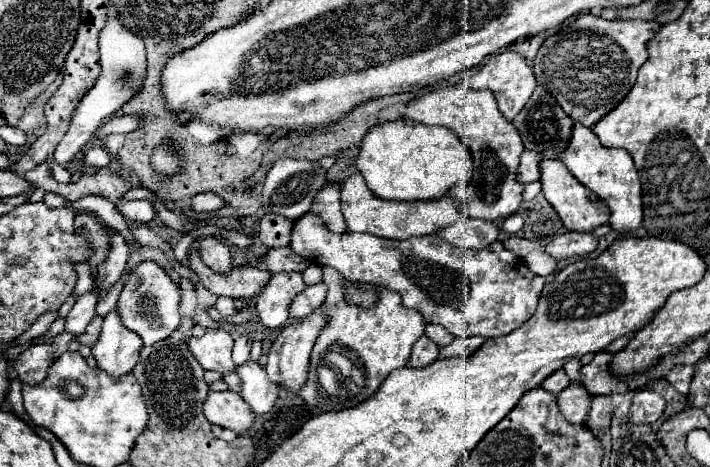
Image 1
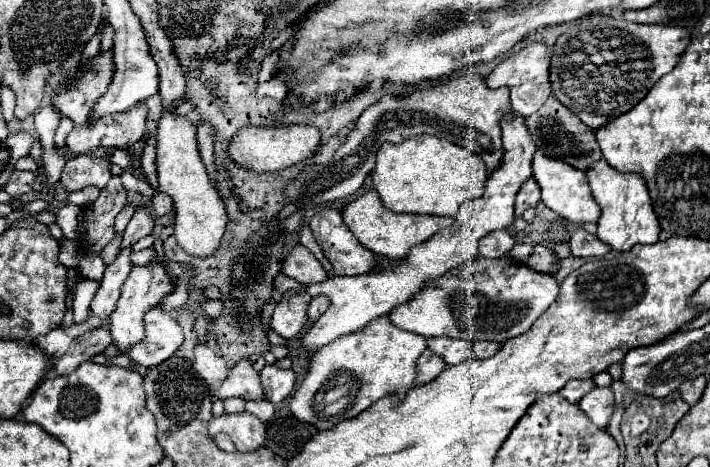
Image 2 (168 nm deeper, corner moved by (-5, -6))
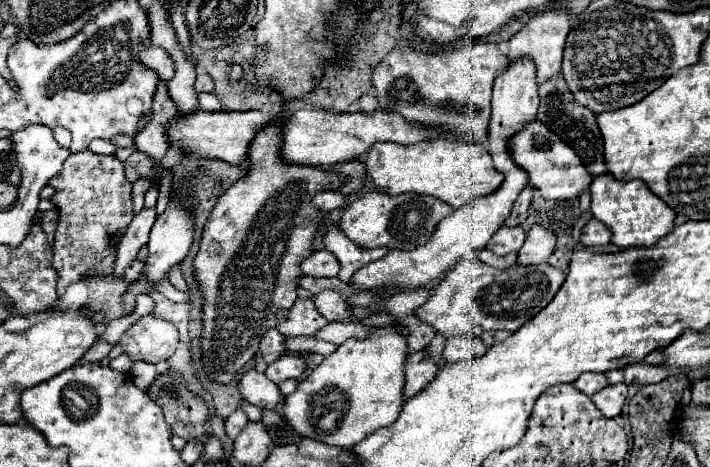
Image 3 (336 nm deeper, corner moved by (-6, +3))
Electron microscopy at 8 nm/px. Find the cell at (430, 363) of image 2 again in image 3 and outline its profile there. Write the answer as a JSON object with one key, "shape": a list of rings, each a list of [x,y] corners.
{"shape":[[[418,350],[416,354],[406,358],[406,384],[404,384],[404,398],[412,398],[418,392],[422,392],[436,376],[438,368],[432,364],[428,354],[424,350]]]}

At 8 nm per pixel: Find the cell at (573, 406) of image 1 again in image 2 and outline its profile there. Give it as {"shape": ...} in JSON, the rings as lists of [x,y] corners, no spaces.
{"shape":[[[593,387],[577,405],[597,427],[603,429],[613,413],[613,391],[611,387]]]}

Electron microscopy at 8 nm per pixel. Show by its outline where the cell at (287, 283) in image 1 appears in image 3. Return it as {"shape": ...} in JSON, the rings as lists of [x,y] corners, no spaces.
{"shape":[[[298,298],[288,312],[278,314],[278,330],[284,336],[314,336],[326,324],[310,298]]]}

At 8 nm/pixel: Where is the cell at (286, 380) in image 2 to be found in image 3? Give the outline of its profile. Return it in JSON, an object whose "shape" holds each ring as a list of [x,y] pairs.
{"shape":[[[284,356],[276,362],[272,362],[266,370],[266,376],[272,380],[272,382],[282,382],[282,380],[288,380],[288,378],[294,378],[298,380],[302,376],[302,372],[306,370],[306,360],[300,358],[300,356]]]}

